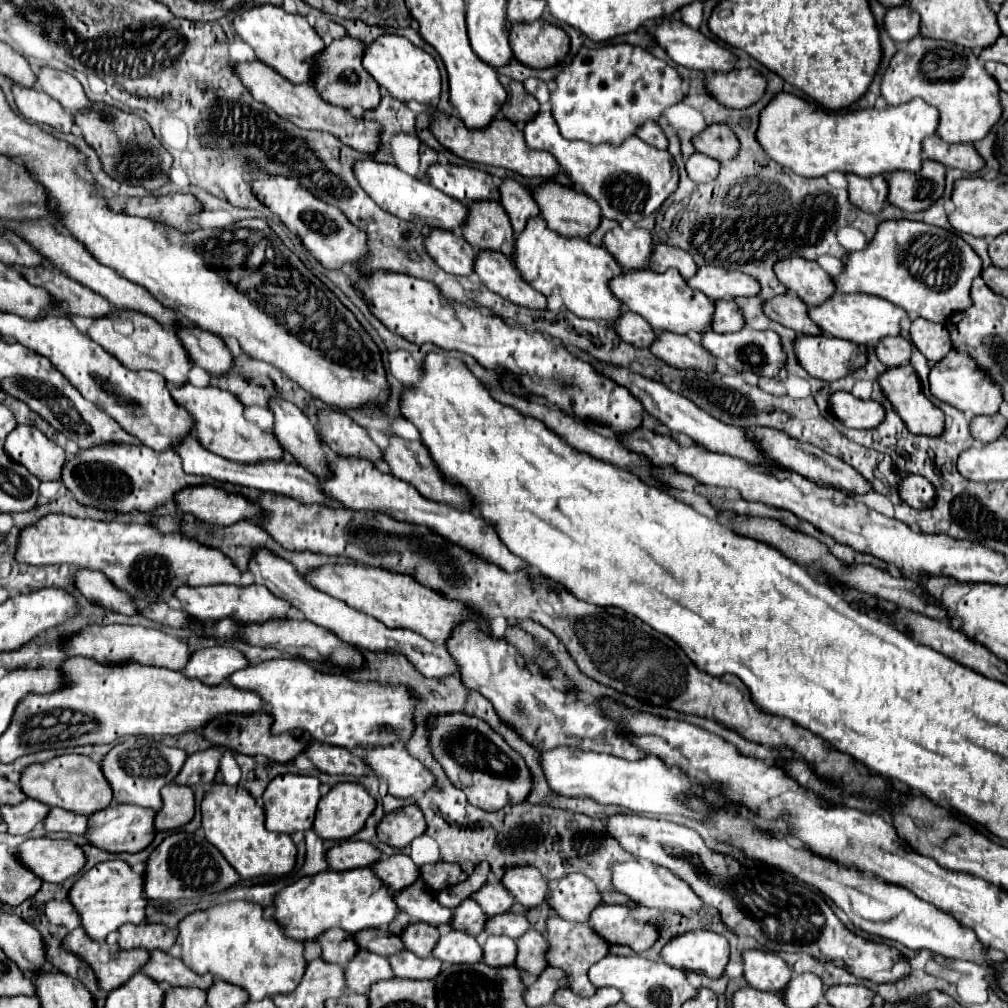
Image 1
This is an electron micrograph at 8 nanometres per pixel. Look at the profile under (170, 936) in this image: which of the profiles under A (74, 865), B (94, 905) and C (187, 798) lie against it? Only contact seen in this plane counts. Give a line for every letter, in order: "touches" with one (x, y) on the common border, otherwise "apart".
A: apart
B: touches (131, 923)
C: apart

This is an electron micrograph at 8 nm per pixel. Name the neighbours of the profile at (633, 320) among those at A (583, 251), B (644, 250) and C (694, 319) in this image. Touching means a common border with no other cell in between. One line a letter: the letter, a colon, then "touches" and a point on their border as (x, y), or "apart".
A: touches (618, 318)
B: apart
C: touches (642, 317)

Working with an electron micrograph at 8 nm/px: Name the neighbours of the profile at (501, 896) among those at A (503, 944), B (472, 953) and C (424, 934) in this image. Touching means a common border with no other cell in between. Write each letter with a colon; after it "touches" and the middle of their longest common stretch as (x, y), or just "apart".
A: apart
B: apart
C: apart

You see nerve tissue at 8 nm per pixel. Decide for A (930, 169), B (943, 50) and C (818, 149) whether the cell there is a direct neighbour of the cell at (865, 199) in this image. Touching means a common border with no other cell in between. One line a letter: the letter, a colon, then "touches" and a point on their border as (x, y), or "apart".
A: touches (888, 189)
B: apart
C: touches (865, 177)

